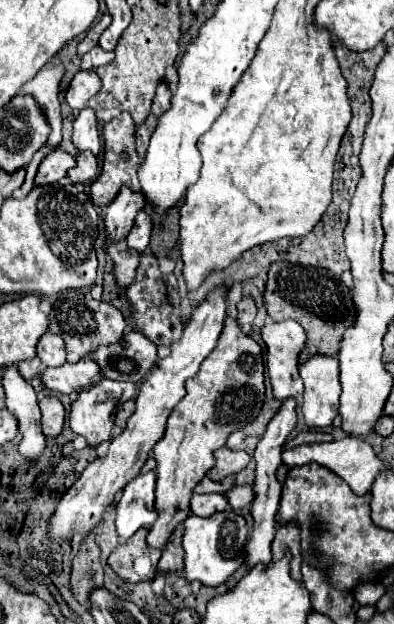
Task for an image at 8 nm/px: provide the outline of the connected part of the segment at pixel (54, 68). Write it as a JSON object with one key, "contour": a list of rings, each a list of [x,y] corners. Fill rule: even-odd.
{"contour":[[[46,64],[44,70],[40,70],[40,74],[36,74],[36,78],[32,78],[30,82],[26,82],[22,86],[24,92],[30,92],[32,98],[38,102],[38,106],[42,108],[52,132],[48,136],[46,146],[50,148],[58,148],[62,134],[62,116],[60,116],[60,80],[64,74],[64,66],[62,64]]]}

